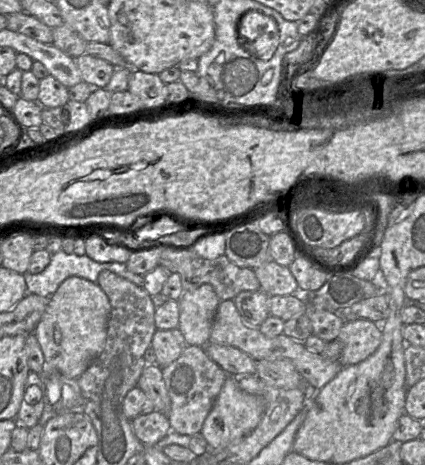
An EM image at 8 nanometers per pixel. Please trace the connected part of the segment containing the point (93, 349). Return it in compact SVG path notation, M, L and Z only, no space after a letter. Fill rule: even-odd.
M78 276L66 278L48 299L45 312L33 332L40 344L47 365L66 378L79 378L105 347L110 311L109 298L98 283Z

